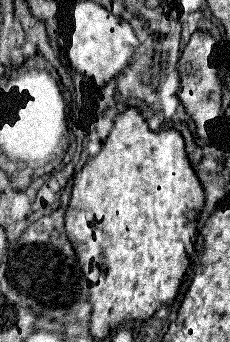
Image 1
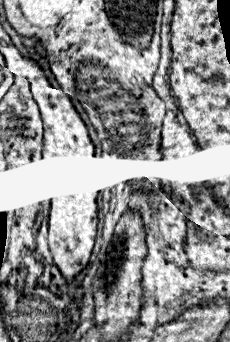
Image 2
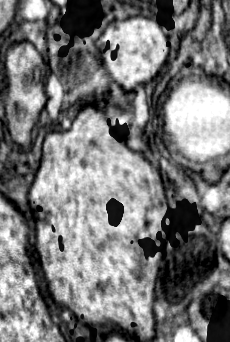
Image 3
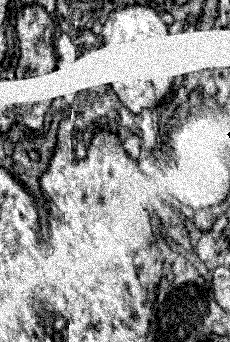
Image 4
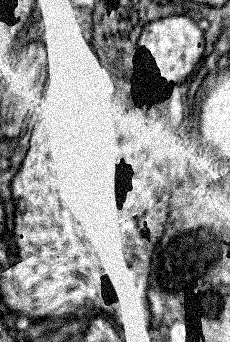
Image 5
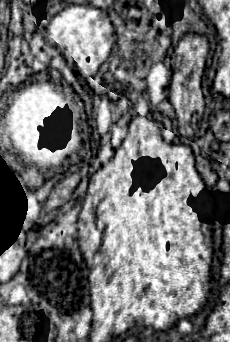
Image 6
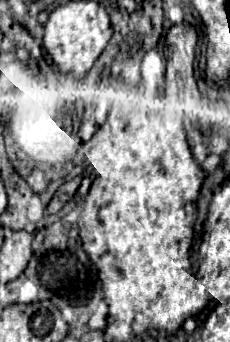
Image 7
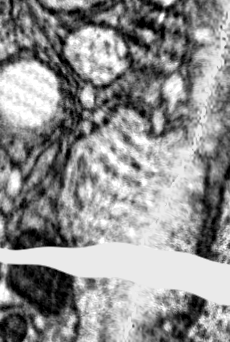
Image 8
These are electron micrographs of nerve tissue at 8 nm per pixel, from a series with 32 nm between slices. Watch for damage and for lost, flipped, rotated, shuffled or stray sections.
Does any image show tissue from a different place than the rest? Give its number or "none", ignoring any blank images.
2

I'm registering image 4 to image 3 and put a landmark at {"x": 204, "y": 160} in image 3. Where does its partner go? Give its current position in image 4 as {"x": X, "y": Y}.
{"x": 196, "y": 206}

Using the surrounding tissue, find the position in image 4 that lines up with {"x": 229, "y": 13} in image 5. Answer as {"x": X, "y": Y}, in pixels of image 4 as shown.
{"x": 194, "y": 10}

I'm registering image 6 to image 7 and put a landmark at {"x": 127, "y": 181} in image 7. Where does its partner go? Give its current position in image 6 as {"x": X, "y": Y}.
{"x": 143, "y": 201}

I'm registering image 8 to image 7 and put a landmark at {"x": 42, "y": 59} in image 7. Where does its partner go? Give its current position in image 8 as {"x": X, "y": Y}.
{"x": 62, "y": 66}

